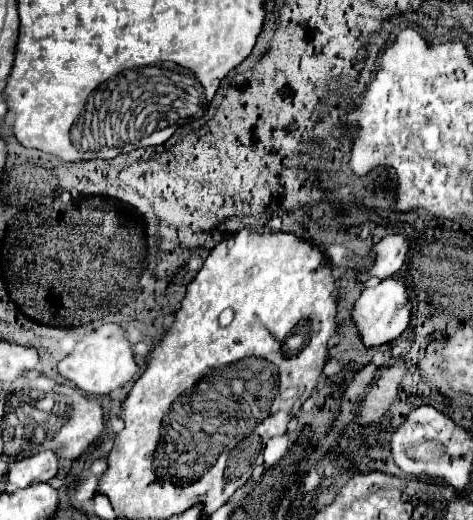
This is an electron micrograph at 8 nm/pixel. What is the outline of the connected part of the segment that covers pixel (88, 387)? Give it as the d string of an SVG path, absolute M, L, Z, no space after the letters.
M119 324L99 326L93 334L85 336L75 348L81 348L81 352L73 350L67 358L63 358L59 362L59 374L71 380L87 394L109 394L115 388L125 386L131 378L139 374L139 364L133 356L133 344L127 340L125 330Z

